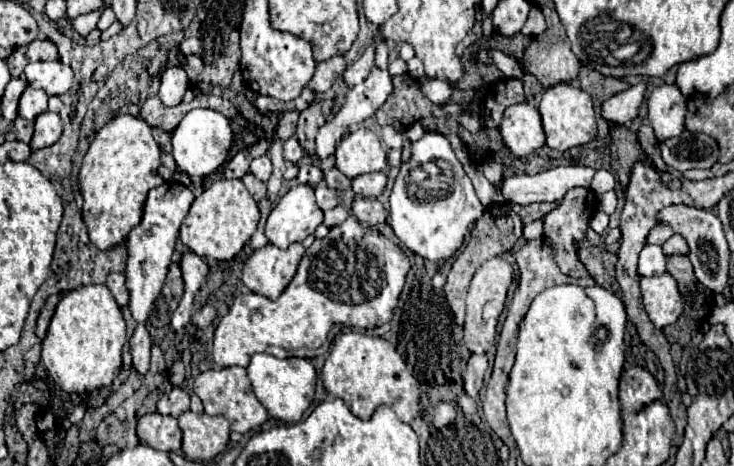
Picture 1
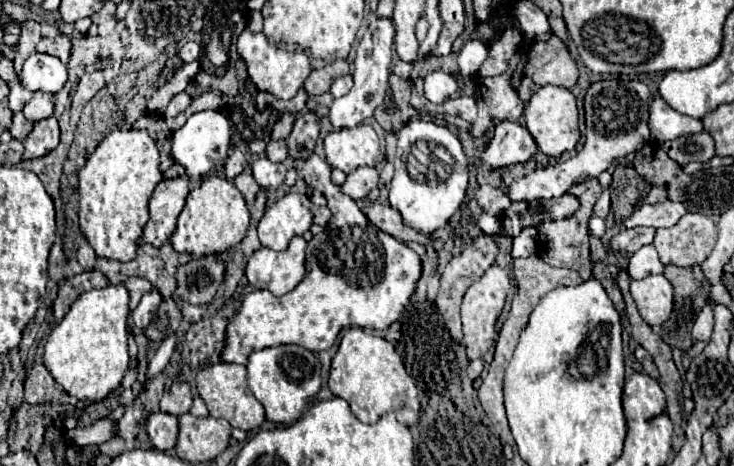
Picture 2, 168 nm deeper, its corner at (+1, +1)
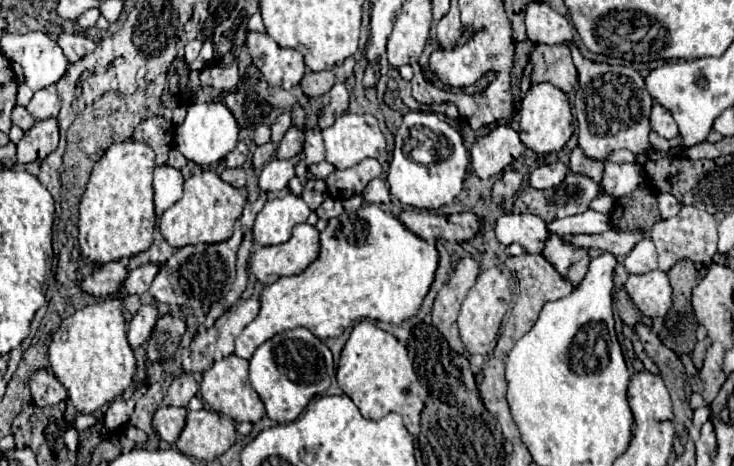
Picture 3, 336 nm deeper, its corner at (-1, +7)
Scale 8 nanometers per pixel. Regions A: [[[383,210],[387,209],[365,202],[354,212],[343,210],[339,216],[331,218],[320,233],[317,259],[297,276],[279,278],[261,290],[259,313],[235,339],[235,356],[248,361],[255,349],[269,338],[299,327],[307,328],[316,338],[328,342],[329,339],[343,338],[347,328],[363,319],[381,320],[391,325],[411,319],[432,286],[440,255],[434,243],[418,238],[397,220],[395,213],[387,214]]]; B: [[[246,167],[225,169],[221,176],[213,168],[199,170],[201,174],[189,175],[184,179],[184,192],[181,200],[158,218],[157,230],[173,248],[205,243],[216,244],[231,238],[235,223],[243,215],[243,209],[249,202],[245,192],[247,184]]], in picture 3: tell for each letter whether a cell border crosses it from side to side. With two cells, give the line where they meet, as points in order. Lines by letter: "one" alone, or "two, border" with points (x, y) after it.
A: one
B: two, border (219, 177), (231, 184), (242, 191)

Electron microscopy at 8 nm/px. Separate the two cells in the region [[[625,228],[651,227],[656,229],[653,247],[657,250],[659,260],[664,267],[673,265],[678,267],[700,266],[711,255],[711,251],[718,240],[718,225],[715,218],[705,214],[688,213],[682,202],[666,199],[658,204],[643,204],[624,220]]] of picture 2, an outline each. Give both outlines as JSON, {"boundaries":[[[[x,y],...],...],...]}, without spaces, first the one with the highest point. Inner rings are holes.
{"boundaries":[[[[666,199],[658,204],[643,204],[636,208],[635,212],[624,220],[623,226],[625,228],[671,228],[686,213],[688,210],[682,202]]],[[[686,213],[671,228],[656,229],[652,245],[657,250],[659,260],[664,267],[670,265],[678,267],[700,266],[711,255],[718,240],[717,228],[715,218],[705,216],[705,214]]]]}

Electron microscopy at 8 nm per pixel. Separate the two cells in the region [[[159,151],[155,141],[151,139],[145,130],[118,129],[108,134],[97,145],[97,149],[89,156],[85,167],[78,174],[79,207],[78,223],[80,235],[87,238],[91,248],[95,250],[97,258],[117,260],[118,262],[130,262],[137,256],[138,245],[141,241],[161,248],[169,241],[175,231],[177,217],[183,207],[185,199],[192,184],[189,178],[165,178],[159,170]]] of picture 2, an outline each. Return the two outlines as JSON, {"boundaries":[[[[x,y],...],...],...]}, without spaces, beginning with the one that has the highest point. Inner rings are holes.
{"boundaries":[[[[118,129],[108,134],[97,145],[97,149],[89,156],[85,167],[78,174],[79,207],[78,223],[80,235],[87,238],[97,258],[130,262],[137,256],[138,245],[141,242],[143,228],[150,217],[149,202],[158,182],[163,178],[159,170],[159,151],[155,141],[145,130]]],[[[163,177],[161,182],[157,183],[149,202],[150,217],[143,228],[141,241],[157,248],[169,241],[192,186],[191,183],[187,184],[187,181],[190,182],[189,178]]]]}

